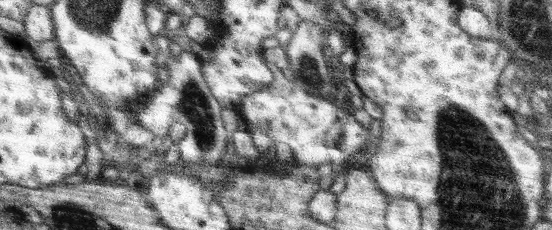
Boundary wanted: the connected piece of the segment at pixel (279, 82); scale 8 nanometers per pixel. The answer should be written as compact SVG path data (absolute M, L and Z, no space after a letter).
M272 66L272 72L274 81L262 91L241 97L235 104L235 110L243 120L251 122L254 129L264 129L271 137L273 147L279 142L286 143L296 161L317 167L328 164L339 170L346 160L352 160L359 154L363 143L371 141L370 130L349 112L288 81L277 66Z

